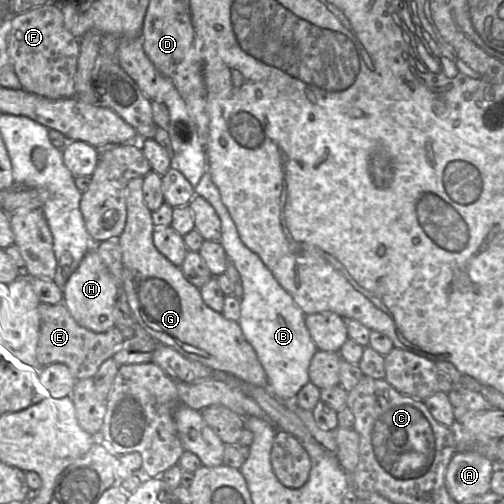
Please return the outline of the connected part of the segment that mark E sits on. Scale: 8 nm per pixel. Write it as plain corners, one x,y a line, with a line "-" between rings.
62,302
58,304
40,303
38,311
39,340
36,349
38,365
62,363
69,368
76,380
92,378
101,364
111,358
125,340
121,332
115,327
106,332
95,333
79,326

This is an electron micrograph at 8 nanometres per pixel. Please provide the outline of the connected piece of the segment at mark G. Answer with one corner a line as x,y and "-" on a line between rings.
136,177
126,184
126,224
118,241
122,254
124,291
127,303
137,323
158,344
164,345
181,356
200,362
216,373
225,373
235,378
267,388
268,379
254,349
245,339
238,321
225,318
222,313
209,308
203,301
199,288
184,277
180,267
170,262
161,254
153,243
152,211
146,206
143,198
144,177

